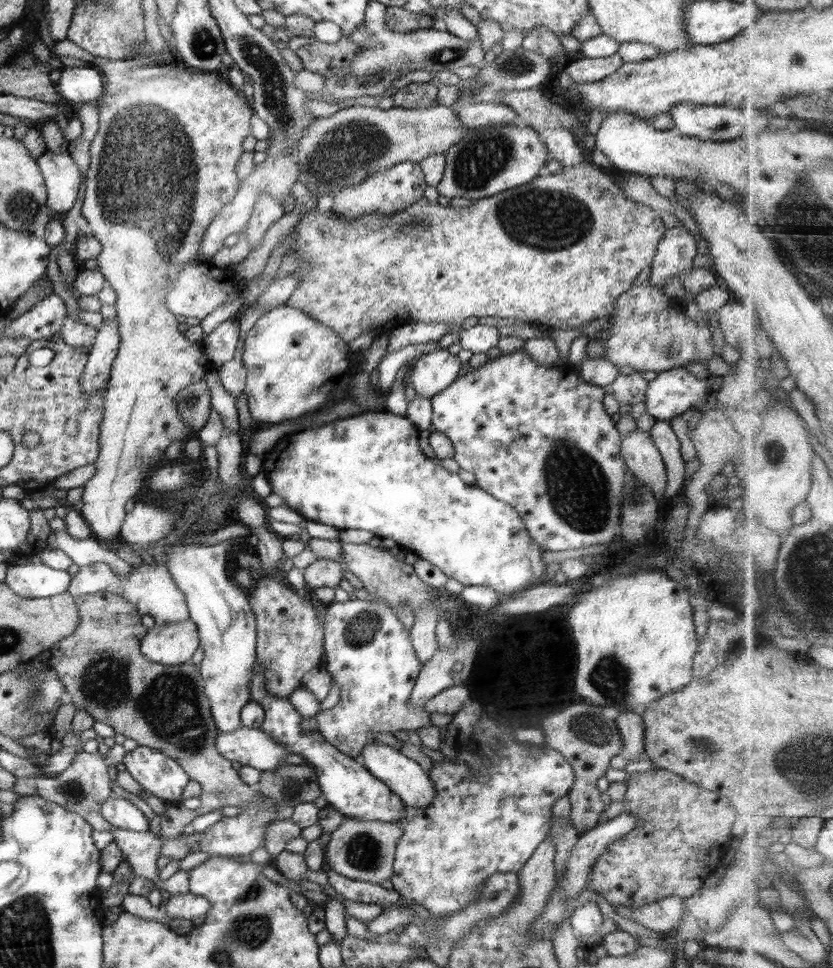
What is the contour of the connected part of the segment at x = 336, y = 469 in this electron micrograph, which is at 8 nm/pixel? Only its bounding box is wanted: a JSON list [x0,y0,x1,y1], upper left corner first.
[262,411,547,597]

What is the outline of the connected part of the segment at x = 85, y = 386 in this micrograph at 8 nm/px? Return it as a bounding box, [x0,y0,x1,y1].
[80,320,120,399]

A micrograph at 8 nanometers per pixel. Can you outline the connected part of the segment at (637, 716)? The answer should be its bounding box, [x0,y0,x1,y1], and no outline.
[615,710,644,761]

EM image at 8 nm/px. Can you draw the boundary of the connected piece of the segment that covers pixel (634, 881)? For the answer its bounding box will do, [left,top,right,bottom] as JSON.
[587,769,752,908]

